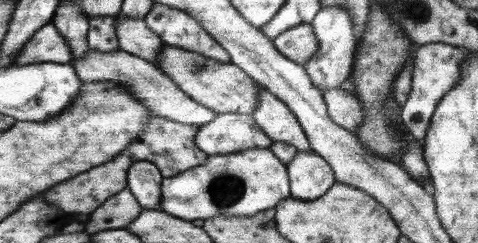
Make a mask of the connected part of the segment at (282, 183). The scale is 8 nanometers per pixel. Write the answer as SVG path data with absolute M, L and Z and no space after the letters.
M269 148L247 149L237 153L225 155L208 155L207 162L182 172L180 176L165 178L161 185L161 205L165 213L171 216L193 222L194 220L207 220L217 215L225 217L251 217L255 213L274 209L290 196L290 177L285 164L281 163Z

